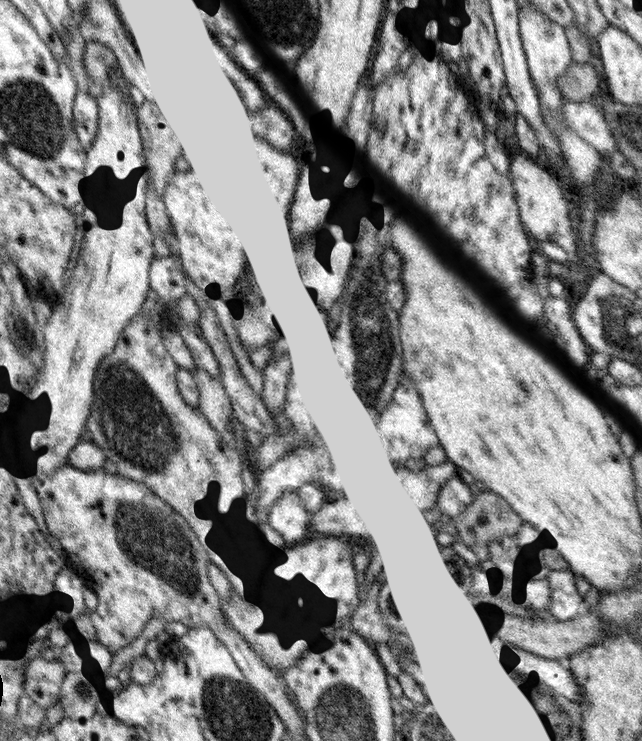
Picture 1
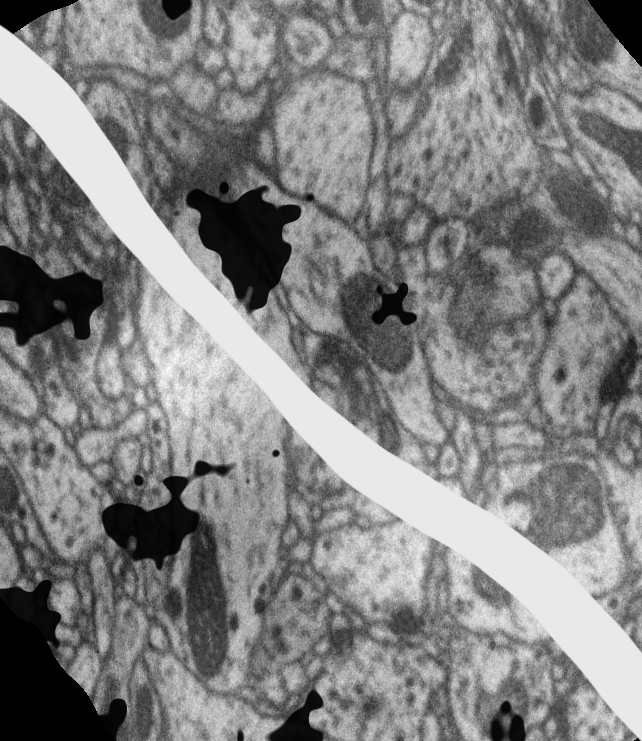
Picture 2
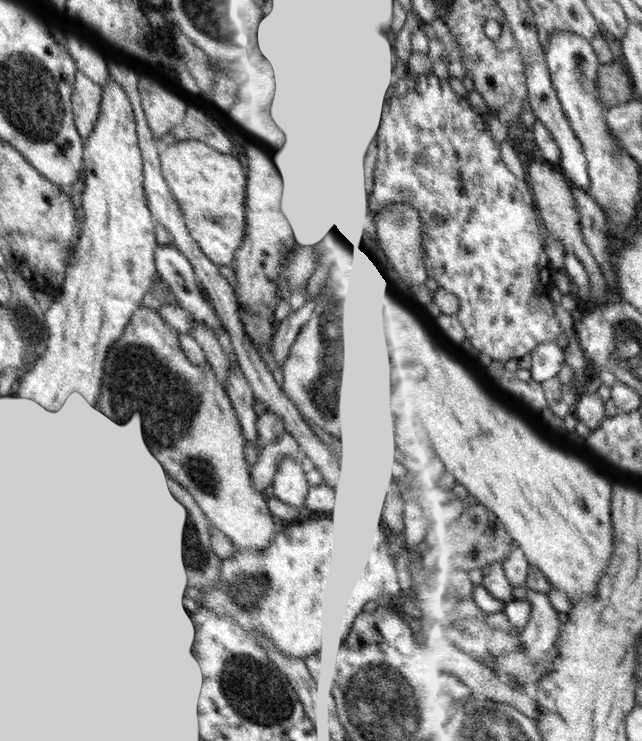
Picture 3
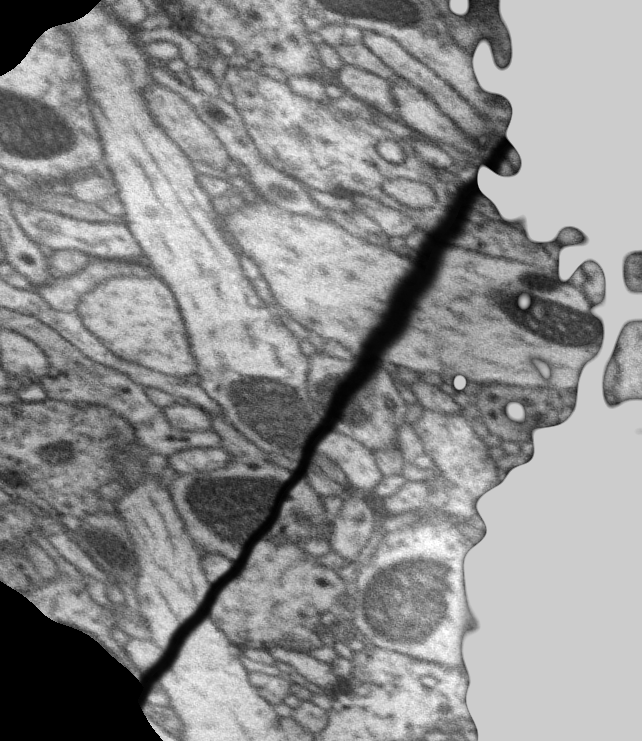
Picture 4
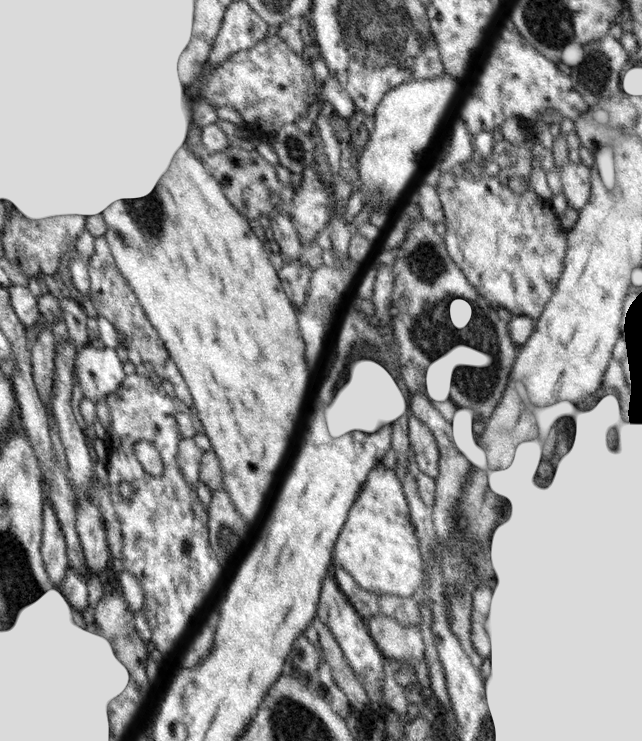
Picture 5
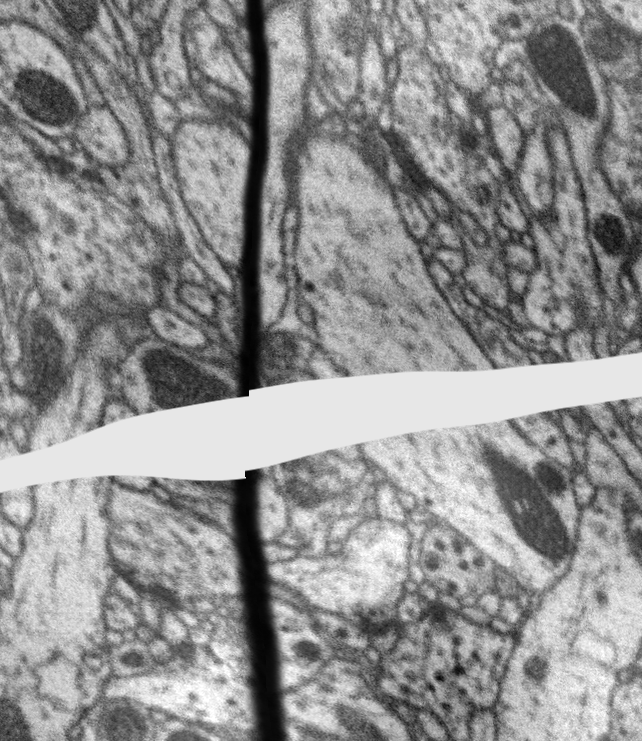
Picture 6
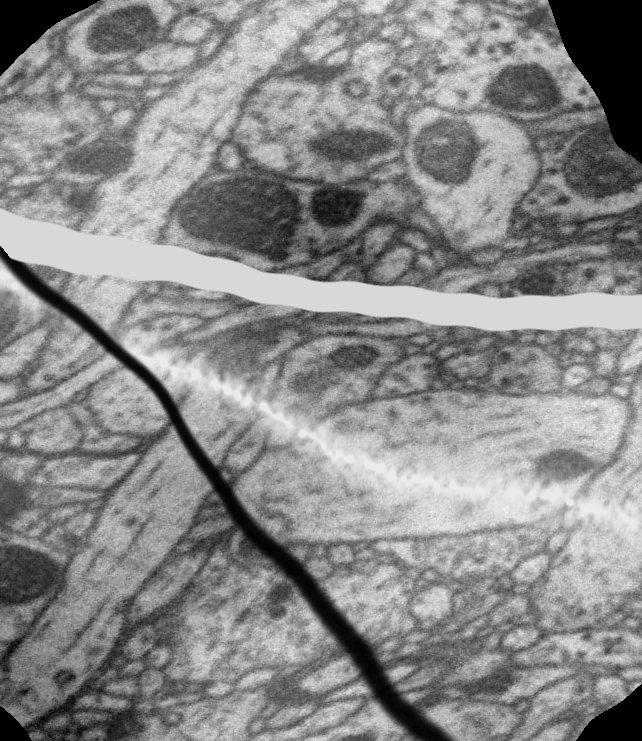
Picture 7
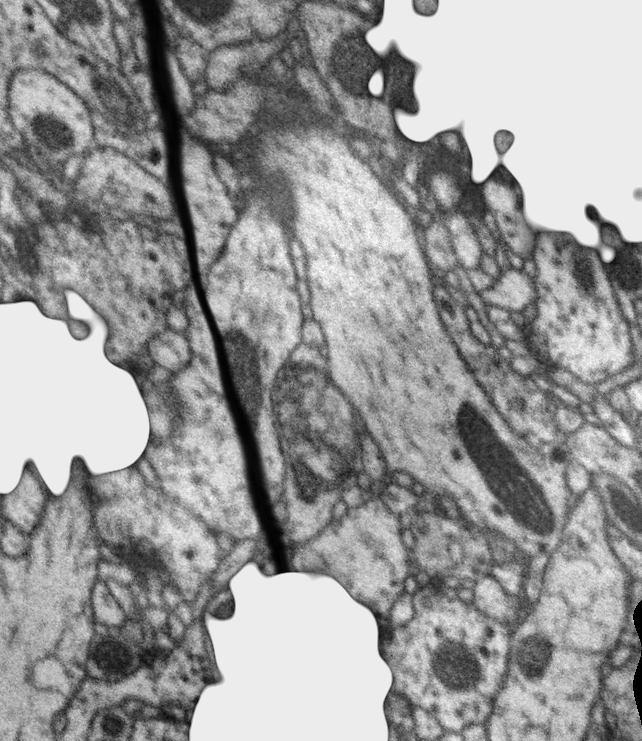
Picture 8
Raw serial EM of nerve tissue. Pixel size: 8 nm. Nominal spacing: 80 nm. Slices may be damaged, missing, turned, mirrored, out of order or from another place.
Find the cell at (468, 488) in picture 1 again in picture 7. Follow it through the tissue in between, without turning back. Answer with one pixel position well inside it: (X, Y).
(469, 363)

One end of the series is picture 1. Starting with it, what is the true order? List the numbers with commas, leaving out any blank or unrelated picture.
1, 3, 7, 5, 4, 6, 2, 8

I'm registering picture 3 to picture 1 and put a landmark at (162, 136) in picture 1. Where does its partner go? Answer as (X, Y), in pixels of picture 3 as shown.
(160, 111)

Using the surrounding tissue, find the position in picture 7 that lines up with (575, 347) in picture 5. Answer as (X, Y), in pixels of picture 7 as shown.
(188, 119)

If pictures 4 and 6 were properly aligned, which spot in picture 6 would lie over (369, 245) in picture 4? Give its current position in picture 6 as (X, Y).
(403, 234)

